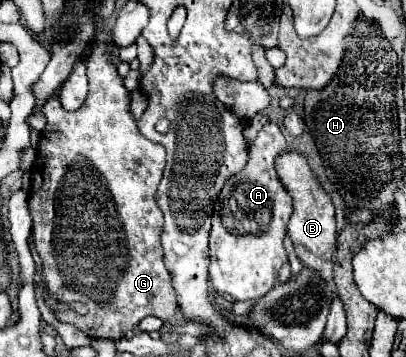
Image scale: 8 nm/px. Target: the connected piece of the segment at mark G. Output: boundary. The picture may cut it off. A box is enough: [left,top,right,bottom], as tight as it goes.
[29,16,177,340]

